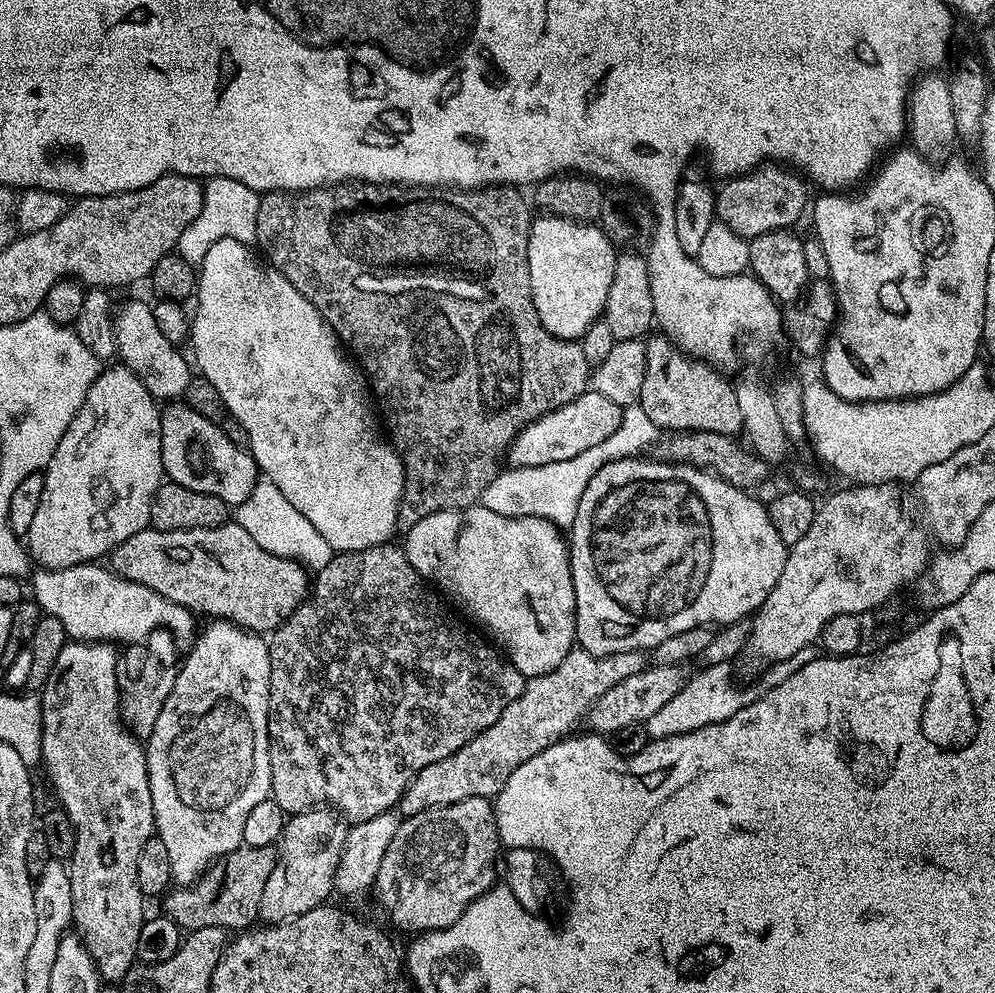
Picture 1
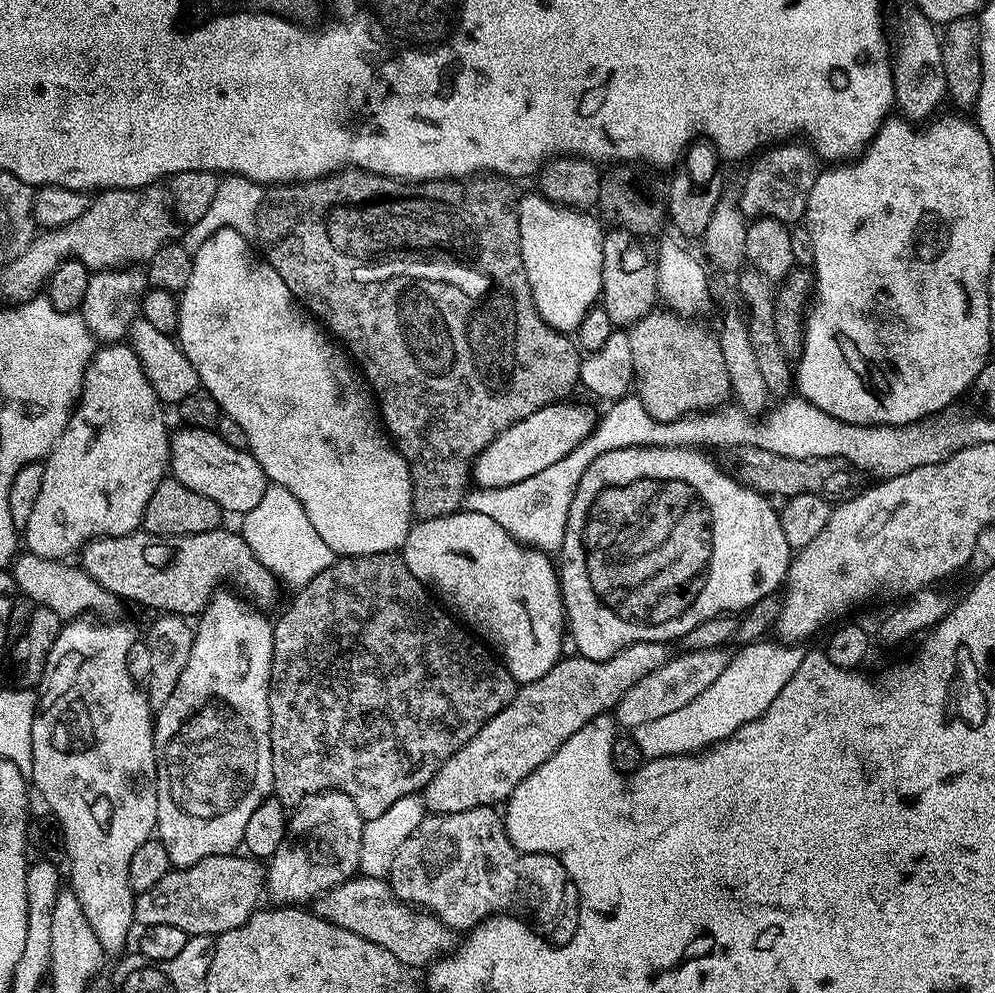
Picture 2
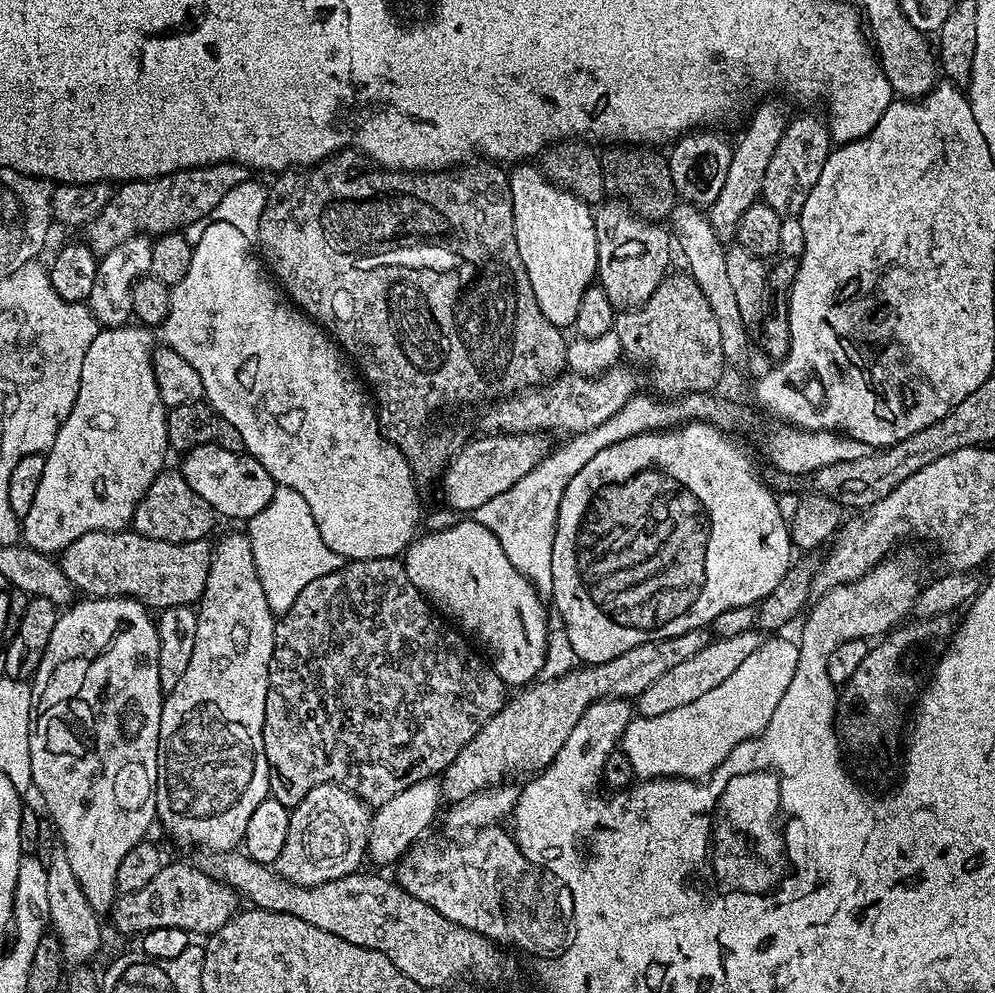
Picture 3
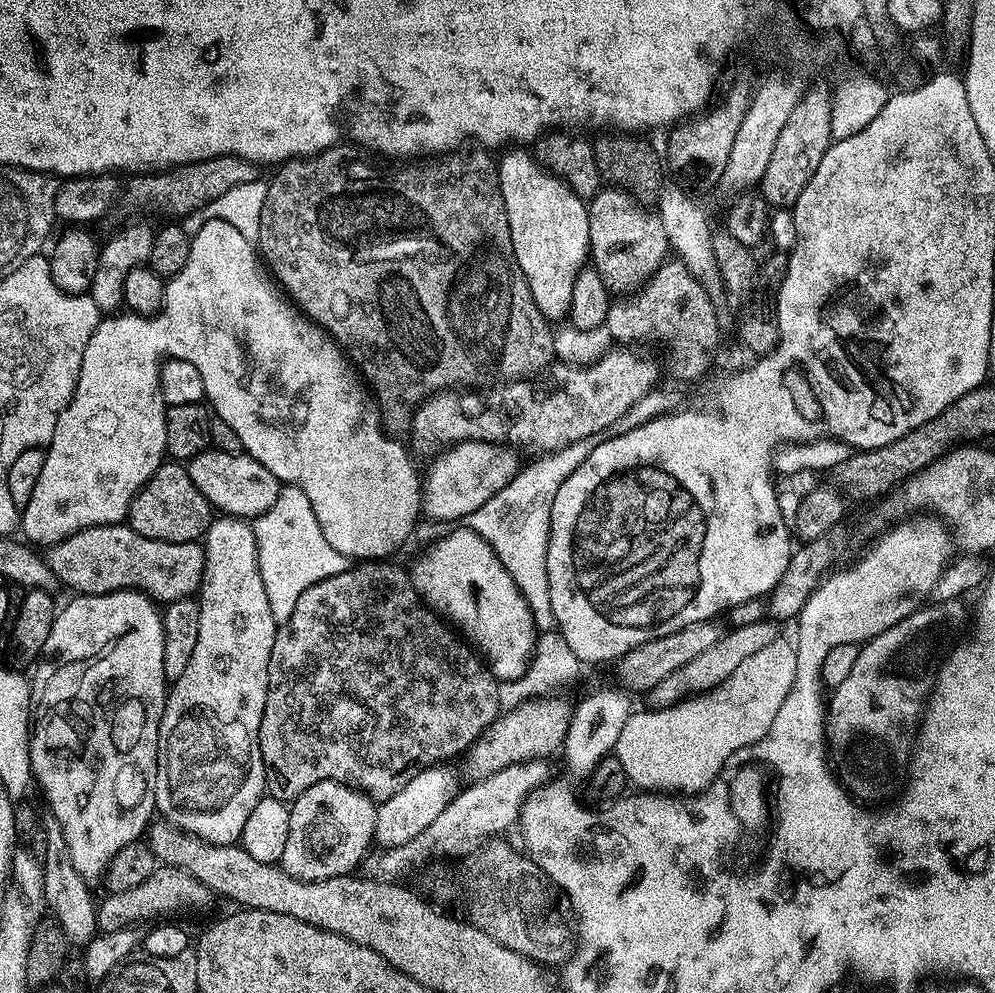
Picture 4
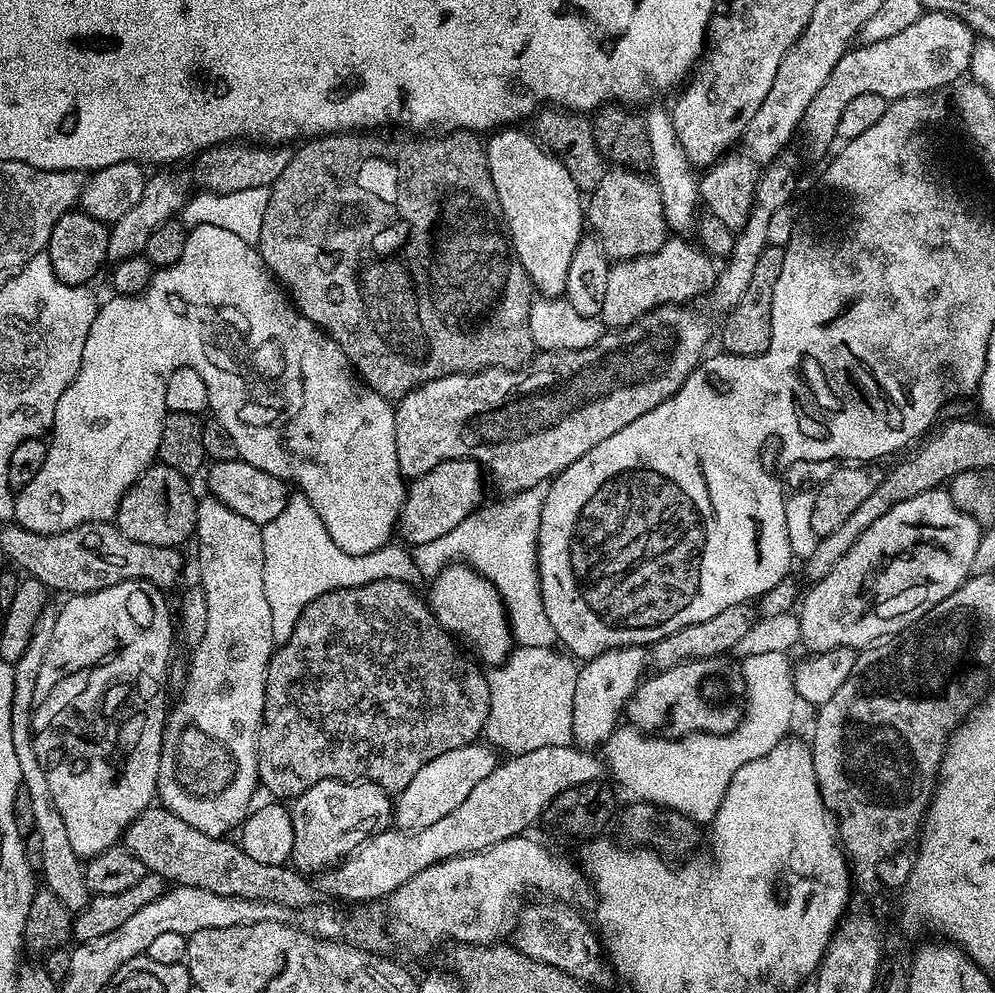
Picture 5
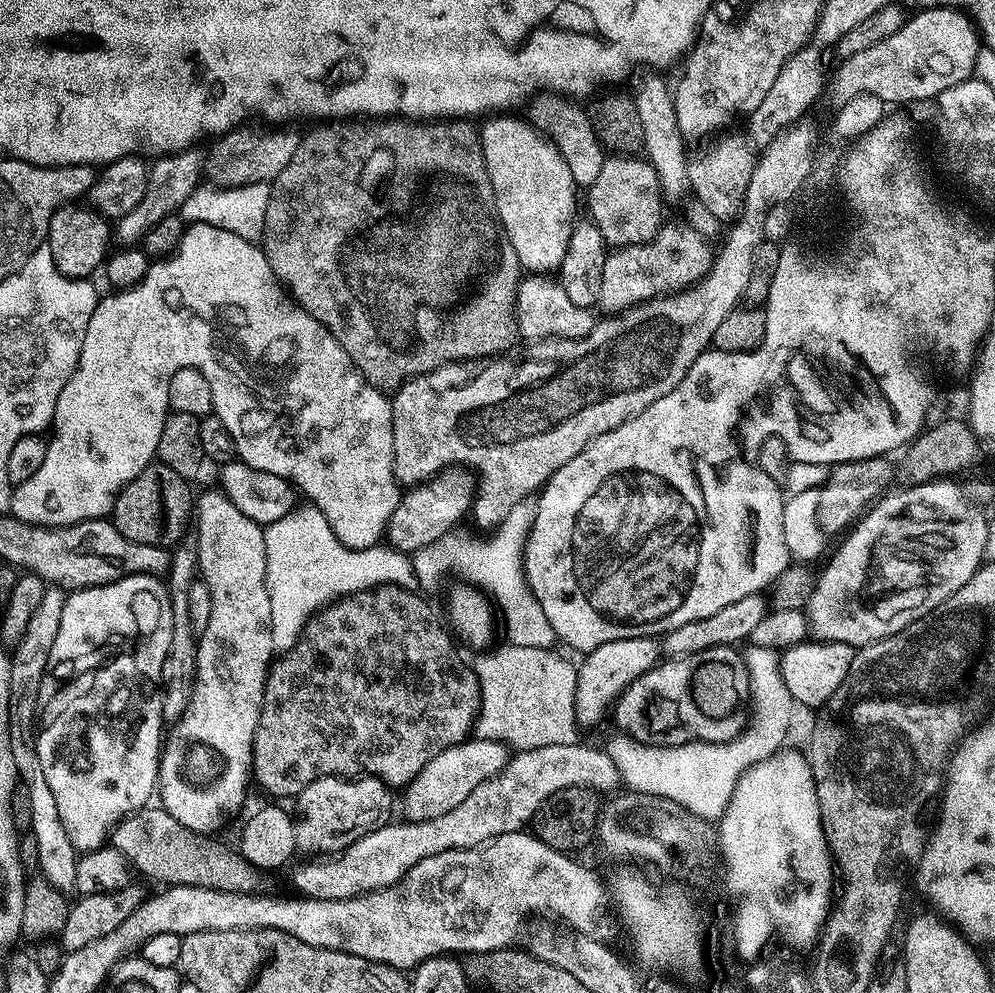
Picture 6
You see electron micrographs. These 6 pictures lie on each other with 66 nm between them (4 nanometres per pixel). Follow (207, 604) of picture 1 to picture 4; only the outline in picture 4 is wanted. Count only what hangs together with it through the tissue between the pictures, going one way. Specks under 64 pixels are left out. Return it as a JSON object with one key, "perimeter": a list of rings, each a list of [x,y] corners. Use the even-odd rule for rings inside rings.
{"perimeter":[[[124,522],[87,528],[51,545],[47,552],[46,563],[53,577],[59,583],[61,580],[66,587],[73,588],[71,591],[81,596],[101,596],[111,592],[135,590],[151,596],[153,601],[167,602],[199,593],[200,579],[204,577],[204,550],[199,543],[162,542],[154,538],[142,538],[142,534],[138,534]]]}

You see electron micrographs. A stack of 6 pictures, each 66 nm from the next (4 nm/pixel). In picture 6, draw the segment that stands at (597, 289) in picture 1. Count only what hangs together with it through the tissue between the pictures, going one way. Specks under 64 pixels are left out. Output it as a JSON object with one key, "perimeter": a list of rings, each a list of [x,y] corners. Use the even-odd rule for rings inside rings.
{"perimeter":[[[512,114],[493,115],[479,125],[498,218],[510,238],[510,246],[514,246],[514,254],[518,254],[521,269],[532,274],[552,274],[566,258],[566,246],[570,246],[572,226],[577,219],[578,186],[551,140],[527,119],[508,115]]]}

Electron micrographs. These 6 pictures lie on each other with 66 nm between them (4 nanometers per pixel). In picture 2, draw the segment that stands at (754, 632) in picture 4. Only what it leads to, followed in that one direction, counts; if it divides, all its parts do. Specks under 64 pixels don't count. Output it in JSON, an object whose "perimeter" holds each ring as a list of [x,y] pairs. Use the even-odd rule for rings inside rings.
{"perimeter":[[[715,648],[714,650],[698,650],[697,652],[681,651],[680,656],[673,655],[654,674],[646,674],[642,682],[630,686],[626,694],[616,704],[614,715],[621,724],[621,729],[635,730],[642,726],[642,722],[654,722],[654,718],[662,718],[665,714],[670,714],[673,710],[678,710],[681,706],[686,706],[686,702],[692,702],[710,682],[726,670],[730,656],[724,648]]]}

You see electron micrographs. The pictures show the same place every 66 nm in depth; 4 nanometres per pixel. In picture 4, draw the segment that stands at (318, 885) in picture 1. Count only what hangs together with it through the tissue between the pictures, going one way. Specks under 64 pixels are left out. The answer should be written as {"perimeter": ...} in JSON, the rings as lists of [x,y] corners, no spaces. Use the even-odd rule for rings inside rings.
{"perimeter":[[[327,780],[310,786],[310,790],[291,801],[288,809],[290,834],[280,867],[299,880],[329,880],[352,874],[376,839],[377,807],[371,796],[349,784]]]}

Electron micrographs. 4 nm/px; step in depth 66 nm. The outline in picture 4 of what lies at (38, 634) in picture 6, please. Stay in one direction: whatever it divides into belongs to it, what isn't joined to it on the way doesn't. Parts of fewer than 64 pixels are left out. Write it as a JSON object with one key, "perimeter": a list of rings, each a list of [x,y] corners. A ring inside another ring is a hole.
{"perimeter":[[[51,814],[45,815],[42,820],[42,840],[44,836],[44,902],[50,909],[51,915],[66,930],[66,938],[73,945],[86,946],[97,935],[96,906],[92,900],[89,881],[74,870],[74,861],[70,859],[70,849],[66,846],[66,838],[62,838],[62,826]]]}

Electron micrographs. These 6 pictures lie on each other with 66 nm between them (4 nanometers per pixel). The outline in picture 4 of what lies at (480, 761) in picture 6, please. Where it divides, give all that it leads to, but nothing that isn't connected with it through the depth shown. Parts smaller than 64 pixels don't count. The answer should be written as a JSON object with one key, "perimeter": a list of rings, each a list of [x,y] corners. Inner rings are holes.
{"perimeter":[[[433,766],[422,770],[414,774],[414,778],[410,778],[410,782],[406,782],[406,786],[398,790],[398,794],[394,794],[389,800],[379,801],[376,809],[377,845],[397,848],[410,842],[410,838],[418,838],[418,834],[422,834],[422,830],[426,830],[426,826],[430,826],[430,822],[434,822],[434,818],[438,818],[438,814],[446,810],[446,806],[450,806],[462,787],[462,781],[456,777],[455,770],[448,767],[452,766]]]}

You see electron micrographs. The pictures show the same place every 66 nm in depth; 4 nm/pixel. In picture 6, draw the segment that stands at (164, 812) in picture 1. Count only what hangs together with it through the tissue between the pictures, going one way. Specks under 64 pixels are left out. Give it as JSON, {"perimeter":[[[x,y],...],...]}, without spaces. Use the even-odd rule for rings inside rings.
{"perimeter":[[[213,486],[213,488],[208,488],[204,493],[197,495],[194,500],[194,524],[196,520],[196,541],[194,541],[194,547],[196,549],[196,562],[198,565],[198,576],[199,579],[204,581],[205,586],[210,590],[210,622],[206,622],[206,630],[199,633],[198,639],[200,645],[198,646],[198,666],[196,667],[196,681],[192,687],[192,697],[190,698],[190,706],[186,710],[186,714],[183,719],[177,721],[175,728],[173,729],[174,734],[172,737],[167,737],[166,743],[163,745],[160,754],[160,778],[158,781],[158,800],[160,796],[159,803],[169,812],[174,818],[178,818],[178,822],[182,822],[182,826],[186,826],[192,832],[199,832],[201,834],[210,834],[211,831],[218,827],[220,822],[223,820],[224,816],[228,816],[231,812],[236,811],[240,803],[244,800],[244,791],[248,788],[248,780],[250,784],[250,777],[253,775],[252,770],[252,743],[254,742],[254,734],[256,733],[256,727],[258,726],[258,718],[260,717],[260,711],[262,710],[262,702],[264,701],[264,683],[268,680],[268,669],[272,667],[274,663],[274,649],[272,646],[272,631],[270,630],[270,594],[268,593],[268,587],[266,586],[266,542],[264,541],[264,528],[259,524],[255,524],[250,518],[246,518],[246,514],[234,506],[234,502],[230,502],[230,498],[224,491],[219,487]]]}

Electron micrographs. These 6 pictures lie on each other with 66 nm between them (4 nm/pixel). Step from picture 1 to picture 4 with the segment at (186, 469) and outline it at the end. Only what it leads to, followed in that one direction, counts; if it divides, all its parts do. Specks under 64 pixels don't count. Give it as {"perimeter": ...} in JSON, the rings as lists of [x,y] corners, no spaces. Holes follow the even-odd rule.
{"perimeter":[[[209,450],[187,461],[186,467],[194,486],[198,486],[213,509],[221,513],[237,518],[255,518],[278,502],[282,487],[280,479],[270,474],[270,470],[266,470],[266,466],[259,464],[253,456]]]}

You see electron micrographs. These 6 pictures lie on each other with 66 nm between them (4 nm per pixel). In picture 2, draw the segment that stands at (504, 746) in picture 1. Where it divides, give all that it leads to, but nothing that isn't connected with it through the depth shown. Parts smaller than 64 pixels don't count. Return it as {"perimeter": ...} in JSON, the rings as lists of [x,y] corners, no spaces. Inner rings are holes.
{"perimeter":[[[663,640],[634,642],[605,660],[591,660],[579,654],[565,655],[557,660],[556,665],[542,678],[517,687],[516,697],[502,711],[494,714],[494,718],[490,718],[490,722],[486,722],[486,726],[482,726],[482,730],[478,730],[478,734],[474,734],[474,738],[470,738],[470,742],[462,746],[462,750],[458,750],[450,758],[446,758],[446,762],[440,764],[440,769],[434,774],[432,781],[422,789],[425,809],[429,813],[445,816],[465,812],[483,804],[496,806],[499,805],[499,800],[500,803],[507,801],[512,791],[531,772],[538,770],[542,762],[549,760],[562,746],[562,742],[570,738],[570,734],[582,730],[582,726],[593,723],[597,716],[615,709],[622,694],[626,694],[630,686],[642,682],[646,674],[654,674],[658,666],[665,664],[670,658],[668,648],[669,645]]]}

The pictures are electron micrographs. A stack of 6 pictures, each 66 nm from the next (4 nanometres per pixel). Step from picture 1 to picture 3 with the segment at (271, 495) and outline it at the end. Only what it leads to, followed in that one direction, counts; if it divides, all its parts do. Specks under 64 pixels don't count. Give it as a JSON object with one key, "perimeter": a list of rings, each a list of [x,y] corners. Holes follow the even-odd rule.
{"perimeter":[[[278,486],[266,507],[247,520],[246,535],[262,590],[266,590],[266,602],[274,614],[288,612],[290,606],[294,606],[294,598],[298,598],[314,578],[330,574],[342,563],[342,557],[322,542],[318,522],[314,522],[314,514],[310,514],[310,506],[306,506],[306,498],[302,498],[298,490]]]}

